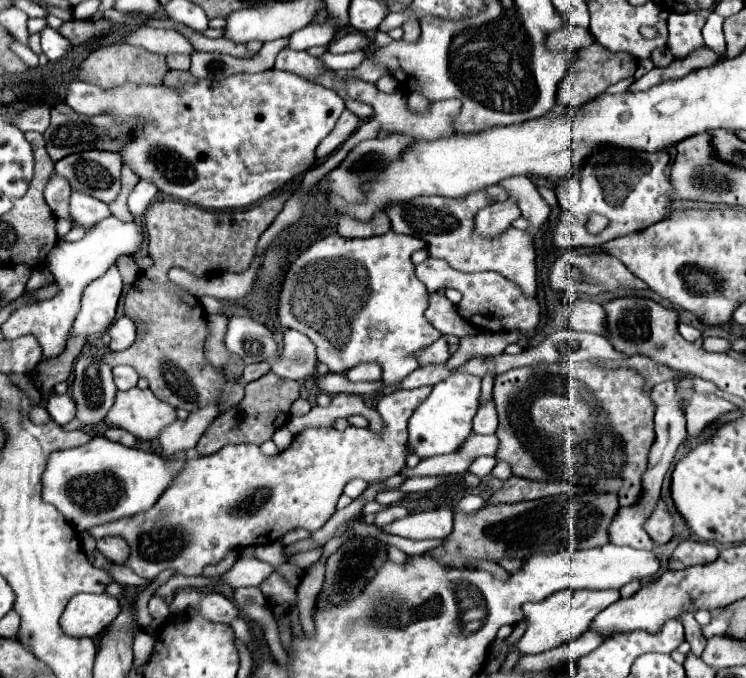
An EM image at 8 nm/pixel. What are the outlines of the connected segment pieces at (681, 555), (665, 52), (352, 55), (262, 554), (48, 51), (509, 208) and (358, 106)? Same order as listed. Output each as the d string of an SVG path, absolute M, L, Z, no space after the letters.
M692 538L682 540L672 558L670 558L670 568L672 570L682 570L682 568L690 568L696 564L710 564L718 558L718 548L706 542L696 542Z
M660 48L660 50L654 50L654 52L652 52L652 62L654 62L656 66L670 64L672 60L674 60L674 56L670 54L670 50L668 50L668 48Z
M324 52L320 56L320 62L326 68L330 68L330 70L352 70L352 68L360 66L366 56L368 56L366 52L348 52L348 54L330 54L330 52Z
M274 542L272 546L256 546L254 548L256 558L264 560L264 562L268 562L272 566L280 566L284 562L284 558L282 558L280 552L282 552L282 544L280 542Z
M44 28L42 30L42 52L50 58L50 62L64 62L72 54L74 46L68 42L58 30Z
M508 198L504 202L496 202L476 214L474 232L482 238L496 238L500 232L508 230L508 226L518 216L520 216L520 208L512 198Z
M346 100L346 108L348 108L350 112L356 112L356 116L360 116L362 120L366 120L366 118L370 118L370 116L374 114L372 106L368 106L368 104L364 104L364 102L356 102L356 100Z

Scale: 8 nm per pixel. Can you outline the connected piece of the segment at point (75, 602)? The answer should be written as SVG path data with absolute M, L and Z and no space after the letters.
M76 594L62 618L60 626L68 636L94 638L120 614L120 600L108 594Z

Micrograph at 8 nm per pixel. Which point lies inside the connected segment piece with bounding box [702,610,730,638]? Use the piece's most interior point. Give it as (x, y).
(719, 623)

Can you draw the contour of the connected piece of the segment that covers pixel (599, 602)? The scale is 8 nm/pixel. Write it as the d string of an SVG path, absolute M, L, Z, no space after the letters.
M560 590L554 596L548 596L548 600L542 600L540 604L524 604L524 620L526 620L526 632L520 638L518 644L508 646L505 640L495 639L491 646L492 656L496 657L499 651L505 649L508 652L519 651L524 654L538 654L546 652L550 648L556 648L564 642L570 642L578 638L582 632L586 632L598 612L608 608L608 604L616 602L620 598L618 590Z

